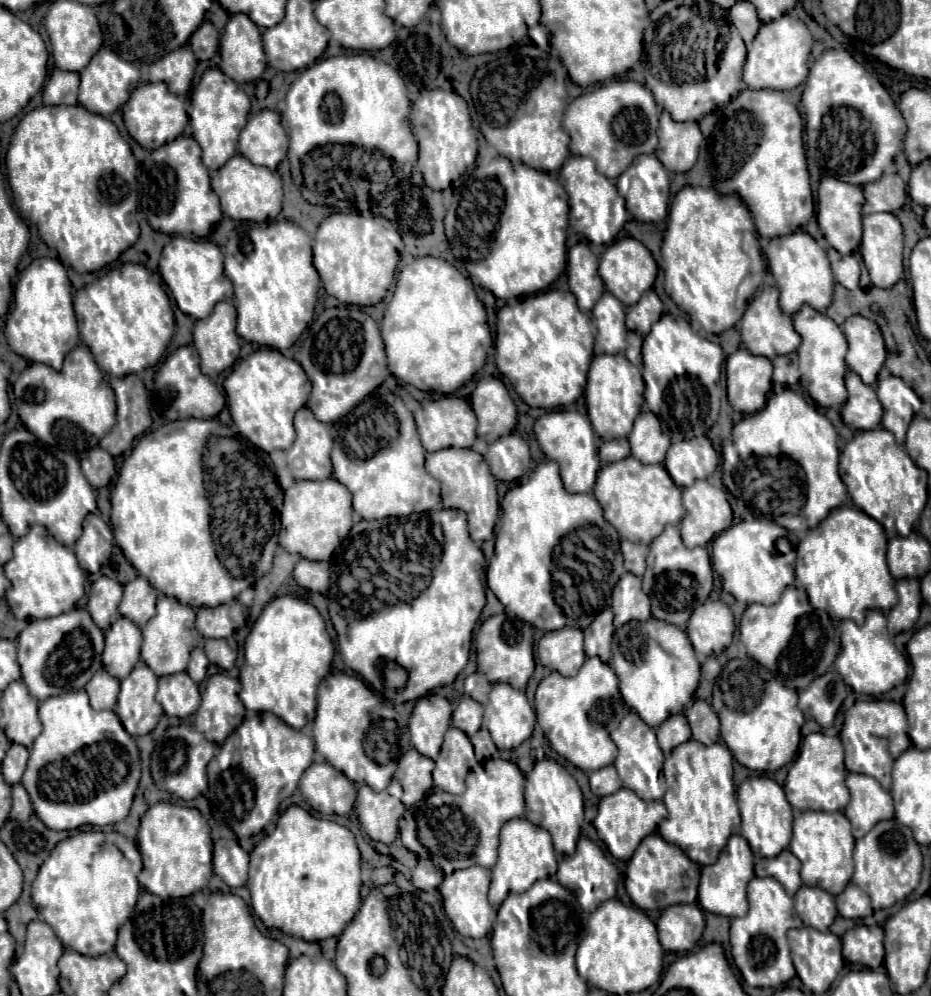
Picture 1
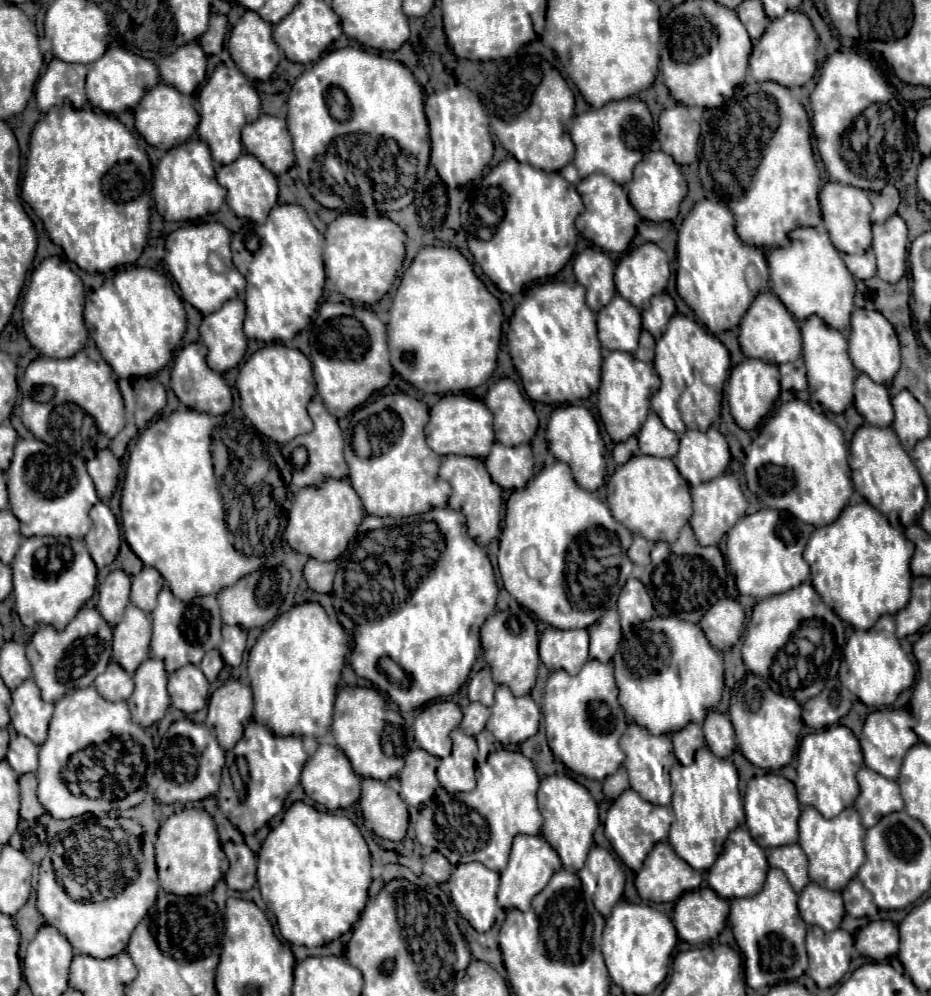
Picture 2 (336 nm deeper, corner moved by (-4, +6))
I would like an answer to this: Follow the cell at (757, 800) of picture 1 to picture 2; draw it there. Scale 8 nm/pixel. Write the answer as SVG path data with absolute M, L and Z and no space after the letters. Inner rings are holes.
M762 774L754 776L748 782L746 794L744 794L744 808L746 808L746 824L752 834L752 838L762 848L774 848L774 846L786 846L798 842L798 818L800 818L800 802L796 798L794 784L778 774Z

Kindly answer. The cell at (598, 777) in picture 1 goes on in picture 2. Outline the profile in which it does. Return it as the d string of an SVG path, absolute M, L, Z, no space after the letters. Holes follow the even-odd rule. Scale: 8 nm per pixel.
M618 768L618 772L604 780L604 796L608 800L616 800L624 790L628 790L628 774L624 768Z

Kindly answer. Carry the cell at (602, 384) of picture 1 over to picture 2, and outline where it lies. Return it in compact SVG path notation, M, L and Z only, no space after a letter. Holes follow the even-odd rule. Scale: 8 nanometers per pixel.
M610 352L602 364L602 384L598 390L598 412L614 442L638 434L650 410L650 394L660 388L660 378L650 364L636 360L628 352Z

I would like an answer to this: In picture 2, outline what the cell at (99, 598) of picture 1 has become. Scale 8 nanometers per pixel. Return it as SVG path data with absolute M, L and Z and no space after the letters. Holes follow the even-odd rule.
M114 570L106 576L104 584L98 590L98 610L102 614L102 618L110 624L116 626L116 622L120 622L126 604L130 602L130 576L124 574L122 570Z

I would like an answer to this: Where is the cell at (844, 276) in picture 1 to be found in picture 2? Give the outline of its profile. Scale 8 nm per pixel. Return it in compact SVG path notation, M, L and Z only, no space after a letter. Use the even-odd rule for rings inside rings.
M872 250L860 254L860 256L850 256L850 254L844 254L844 264L846 268L854 274L854 278L858 280L868 280L876 274L876 258L872 254Z

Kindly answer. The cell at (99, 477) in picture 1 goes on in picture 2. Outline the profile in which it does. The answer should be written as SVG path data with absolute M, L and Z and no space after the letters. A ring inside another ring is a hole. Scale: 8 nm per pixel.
M106 448L100 450L93 458L86 463L88 474L94 480L96 492L102 502L108 502L116 490L118 476L120 476L120 462L118 458Z

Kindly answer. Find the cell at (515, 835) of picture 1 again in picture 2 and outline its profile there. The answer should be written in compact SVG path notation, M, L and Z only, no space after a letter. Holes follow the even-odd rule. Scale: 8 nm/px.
M518 834L512 844L510 852L510 862L506 870L500 874L500 888L498 888L498 904L508 910L508 908L518 908L518 910L528 910L532 898L548 884L550 876L562 868L562 862L558 854L544 842L542 836L528 836L528 834Z

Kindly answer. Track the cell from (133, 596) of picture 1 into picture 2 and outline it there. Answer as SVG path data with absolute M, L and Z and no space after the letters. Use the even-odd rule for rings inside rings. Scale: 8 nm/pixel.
M142 568L140 574L132 576L132 592L130 602L144 612L152 612L156 608L156 596L164 586L164 578L154 568Z

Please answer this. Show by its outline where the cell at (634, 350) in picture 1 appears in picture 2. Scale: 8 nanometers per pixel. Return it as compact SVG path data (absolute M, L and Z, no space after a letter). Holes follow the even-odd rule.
M644 330L640 334L640 346L638 346L638 350L636 350L634 356L640 358L646 364L652 364L652 360L654 360L654 338L652 338L650 332Z

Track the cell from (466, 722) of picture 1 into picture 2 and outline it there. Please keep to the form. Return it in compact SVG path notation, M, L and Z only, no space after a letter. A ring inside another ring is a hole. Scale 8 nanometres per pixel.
M472 702L464 710L464 718L460 722L460 730L470 734L470 736L476 736L476 734L480 734L484 730L488 718L490 718L490 708L480 704L480 702Z

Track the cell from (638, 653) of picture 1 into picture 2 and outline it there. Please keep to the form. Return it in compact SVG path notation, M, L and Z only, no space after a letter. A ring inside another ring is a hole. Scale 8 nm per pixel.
M652 618L648 620L648 630L660 630L664 634L664 646L668 646L668 662L664 670L648 674L648 678L636 678L628 674L624 658L616 658L614 676L620 690L618 702L628 718L638 726L648 728L652 734L668 734L682 730L688 722L704 722L704 714L712 710L724 690L724 662L718 650L710 646L698 624L680 622L680 618Z

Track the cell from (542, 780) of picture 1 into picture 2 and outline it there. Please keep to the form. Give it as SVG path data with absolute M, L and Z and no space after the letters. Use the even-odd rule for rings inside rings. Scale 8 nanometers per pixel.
M554 774L554 776L540 780L538 806L540 806L542 818L544 818L542 836L558 852L564 868L570 872L578 872L580 866L584 866L584 862L586 862L588 850L592 846L592 836L598 826L598 806L594 802L594 798L576 780L564 776L564 774Z

